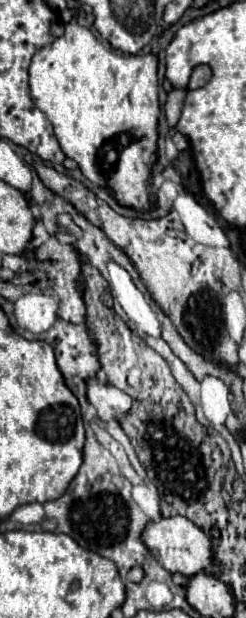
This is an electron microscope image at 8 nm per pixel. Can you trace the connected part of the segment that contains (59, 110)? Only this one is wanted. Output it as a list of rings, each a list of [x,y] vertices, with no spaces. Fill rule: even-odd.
[[[70,21],[66,23],[62,37],[34,53],[28,73],[30,97],[36,107],[50,119],[64,155],[78,163],[82,175],[90,183],[110,191],[122,207],[150,211],[154,203],[150,175],[152,165],[158,161],[158,57],[152,53],[124,55],[114,49],[106,49],[90,29]]]

